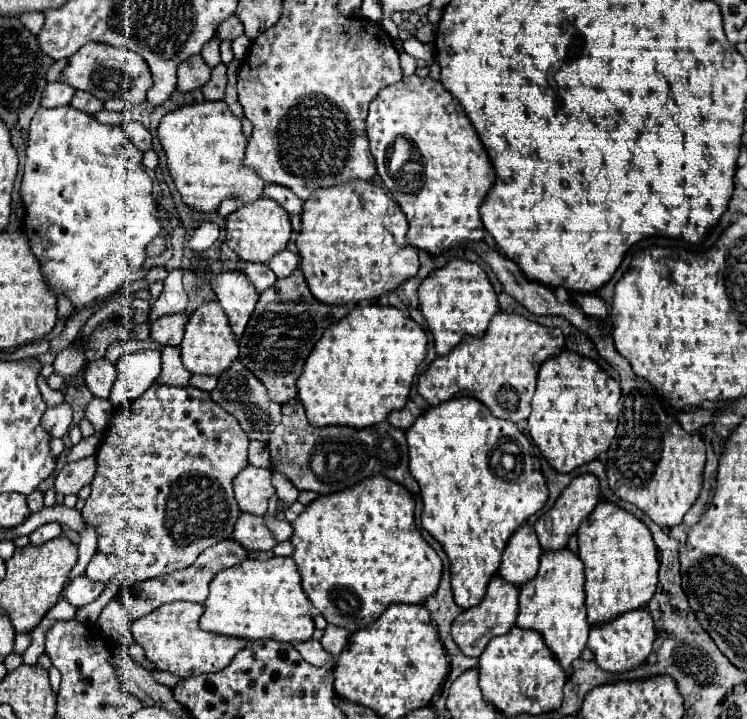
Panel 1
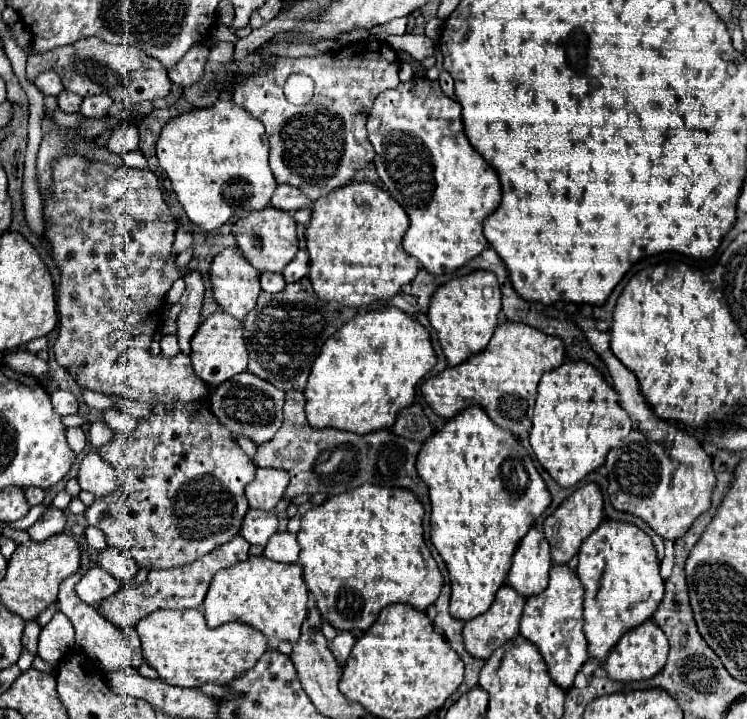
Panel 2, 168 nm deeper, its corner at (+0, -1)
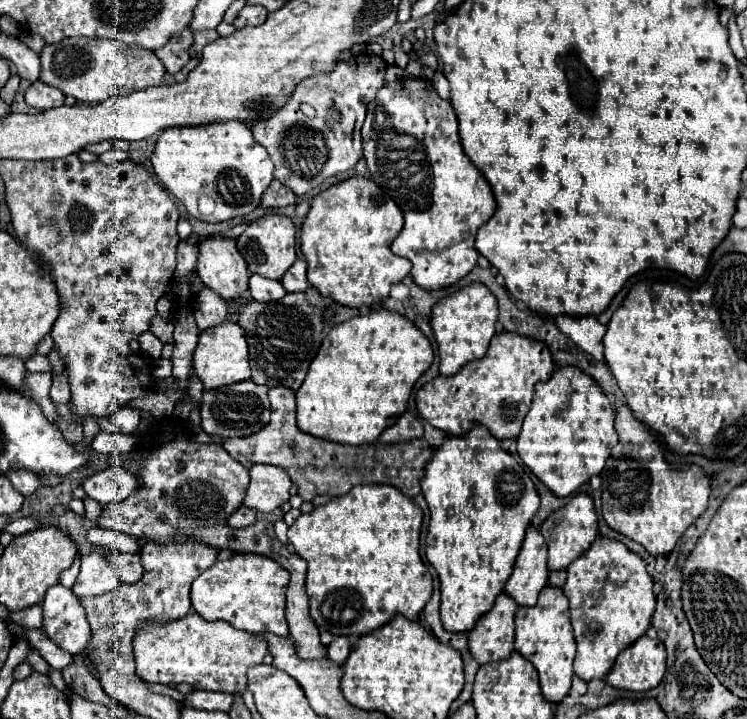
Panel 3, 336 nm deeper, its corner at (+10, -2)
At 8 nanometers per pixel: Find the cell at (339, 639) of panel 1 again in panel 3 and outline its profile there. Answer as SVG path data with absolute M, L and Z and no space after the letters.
M334 637L334 641L328 645L328 657L330 657L334 663L344 665L344 661L346 661L348 655L350 655L350 649L352 649L352 645L350 645L348 637Z

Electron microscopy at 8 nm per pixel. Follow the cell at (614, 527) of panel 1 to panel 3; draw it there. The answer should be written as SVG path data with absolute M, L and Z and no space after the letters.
M598 537L596 545L580 557L580 561L568 567L568 581L562 593L568 597L570 621L576 639L574 673L582 681L604 679L618 653L628 649L638 637L642 637L652 621L656 597L652 593L652 577L646 571L646 563L628 551L624 543Z

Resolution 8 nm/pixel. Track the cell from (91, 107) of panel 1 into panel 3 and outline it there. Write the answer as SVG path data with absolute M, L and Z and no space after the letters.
M36 81L24 93L24 101L30 107L36 107L40 111L46 111L46 109L60 107L64 103L64 93L60 89L56 89L56 87L44 85L42 81Z

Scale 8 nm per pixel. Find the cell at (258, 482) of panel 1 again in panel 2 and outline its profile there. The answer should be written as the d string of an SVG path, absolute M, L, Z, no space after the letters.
M258 468L256 478L250 484L246 484L246 498L250 508L272 512L274 506L282 500L286 484L286 472L274 468Z

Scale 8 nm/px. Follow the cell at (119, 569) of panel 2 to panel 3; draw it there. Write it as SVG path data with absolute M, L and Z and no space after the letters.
M116 553L116 555L112 555L112 565L114 565L122 583L136 583L142 579L144 567L142 567L140 555Z

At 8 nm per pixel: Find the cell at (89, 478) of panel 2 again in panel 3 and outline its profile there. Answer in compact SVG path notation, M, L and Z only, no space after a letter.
M110 465L90 475L82 487L90 499L102 505L108 505L108 503L118 503L130 497L138 487L138 479L126 467Z

